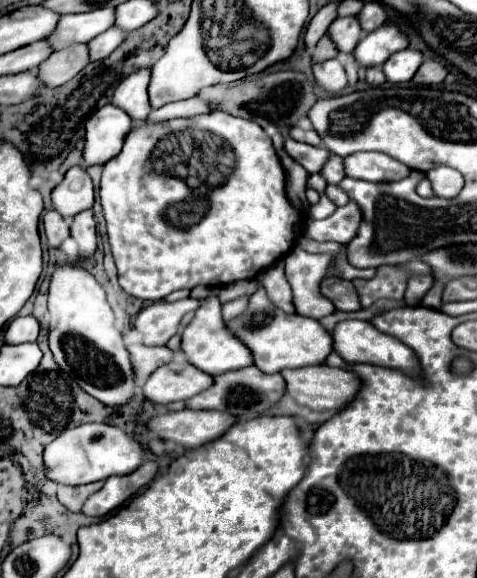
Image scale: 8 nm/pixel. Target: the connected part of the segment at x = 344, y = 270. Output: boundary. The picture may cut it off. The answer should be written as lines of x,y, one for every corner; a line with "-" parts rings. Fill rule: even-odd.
344,255
340,259
336,259
336,267
338,267
338,277
344,277
344,279
354,279
354,277
374,277
378,269
354,269
352,265
346,263

